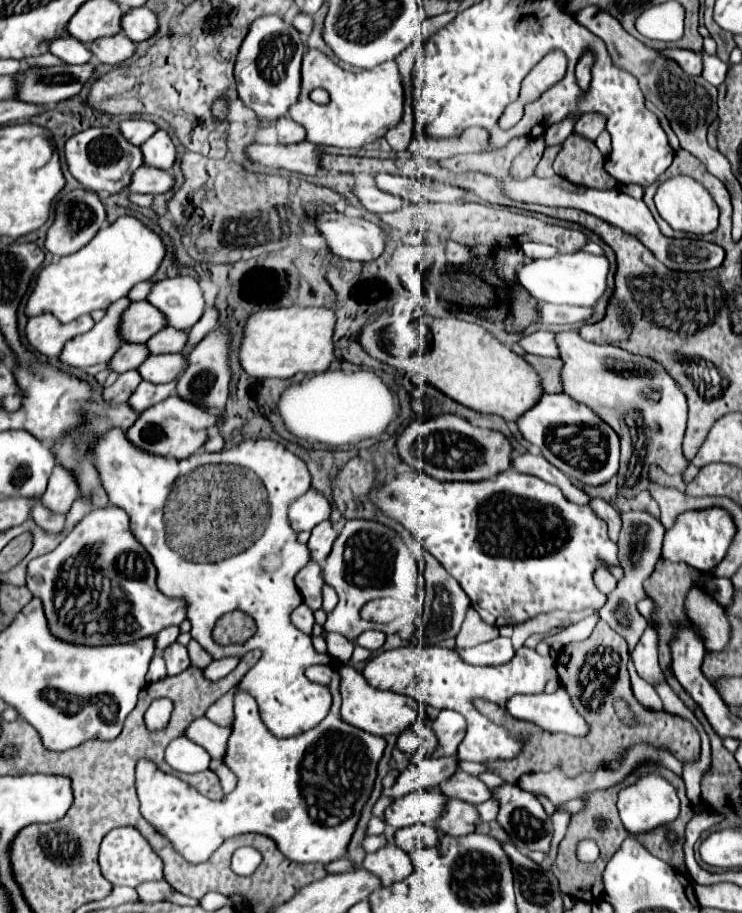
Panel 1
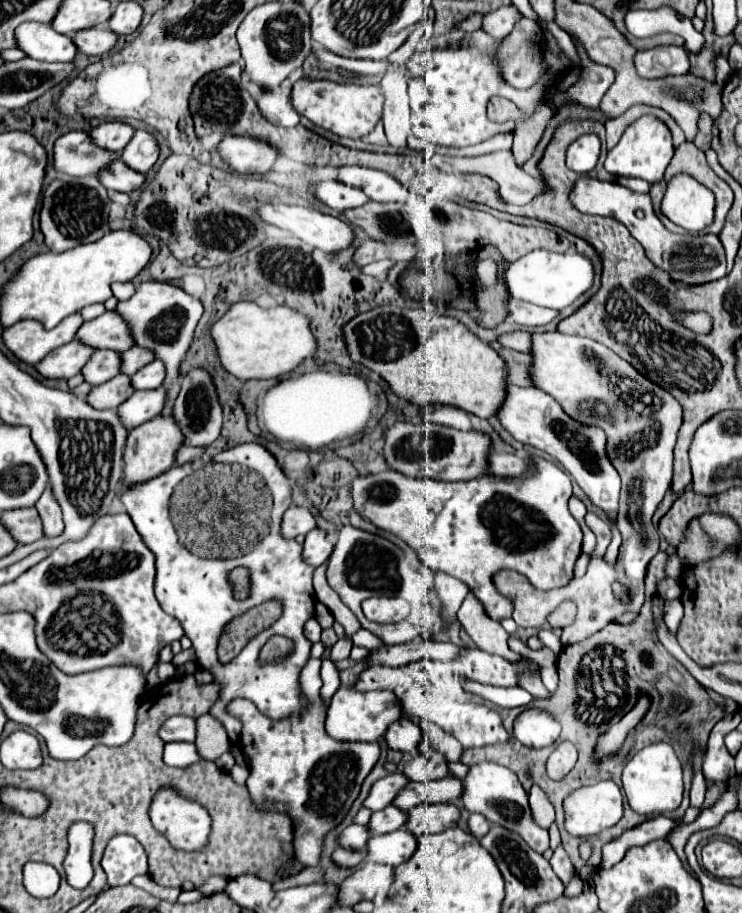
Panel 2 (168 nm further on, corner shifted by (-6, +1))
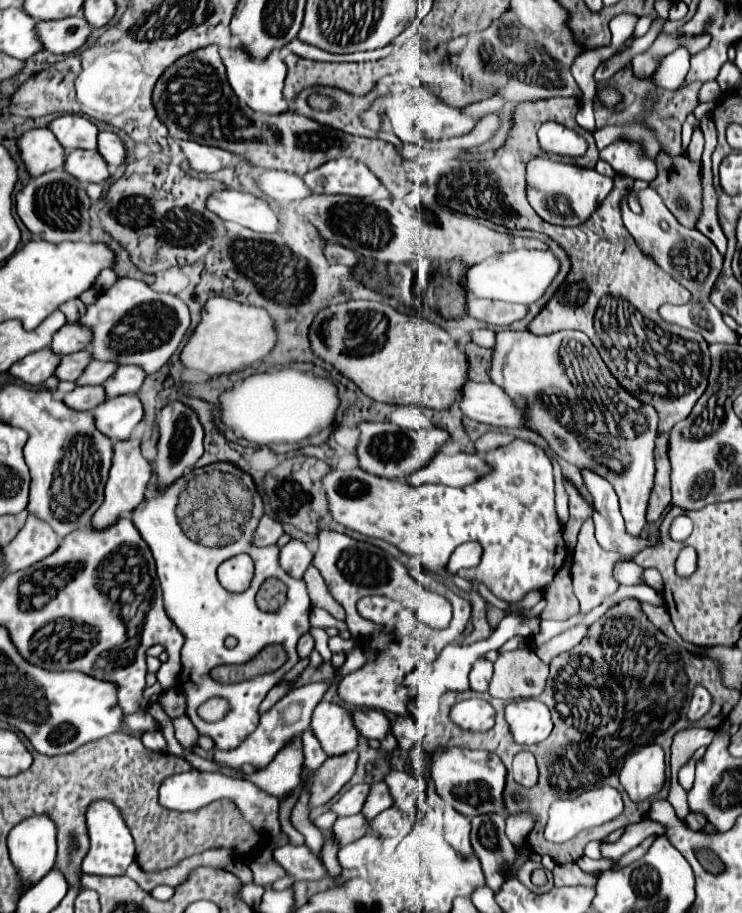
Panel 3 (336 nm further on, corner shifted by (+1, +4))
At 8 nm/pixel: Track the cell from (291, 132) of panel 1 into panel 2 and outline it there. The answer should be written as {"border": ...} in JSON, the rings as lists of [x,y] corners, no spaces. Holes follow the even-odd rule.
{"border":[[[286,80],[282,88],[278,88],[278,92],[260,92],[258,94],[258,108],[262,116],[276,126],[296,128],[300,124],[298,112],[294,112],[294,108],[290,108],[290,102],[288,102],[290,88],[292,84],[290,80]]]}

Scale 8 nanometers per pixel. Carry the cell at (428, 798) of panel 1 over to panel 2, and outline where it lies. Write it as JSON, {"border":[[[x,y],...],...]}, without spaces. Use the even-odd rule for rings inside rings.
{"border":[[[390,804],[384,810],[378,810],[372,814],[368,828],[372,834],[386,834],[386,832],[394,832],[398,828],[404,828],[406,822],[408,822],[408,812]]]}

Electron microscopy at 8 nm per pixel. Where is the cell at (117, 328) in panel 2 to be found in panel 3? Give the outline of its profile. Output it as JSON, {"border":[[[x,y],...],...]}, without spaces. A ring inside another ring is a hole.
{"border":[[[67,323],[53,335],[51,351],[57,355],[75,353],[81,349],[87,349],[89,339],[91,339],[91,333],[87,333],[87,329],[83,329],[81,325],[75,325],[75,323]]]}

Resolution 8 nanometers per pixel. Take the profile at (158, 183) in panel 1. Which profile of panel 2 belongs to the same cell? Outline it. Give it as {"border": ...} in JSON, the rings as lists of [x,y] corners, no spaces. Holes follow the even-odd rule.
{"border":[[[116,160],[116,164],[110,164],[110,168],[106,168],[106,172],[102,172],[98,180],[108,190],[116,190],[116,192],[134,192],[146,184],[146,176],[140,172],[134,172],[122,160]]]}

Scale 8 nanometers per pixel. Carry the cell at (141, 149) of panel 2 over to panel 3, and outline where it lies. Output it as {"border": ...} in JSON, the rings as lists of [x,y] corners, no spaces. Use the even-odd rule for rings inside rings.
{"border":[[[99,131],[99,135],[97,135],[97,151],[107,161],[109,169],[115,169],[119,163],[125,161],[125,147],[123,147],[123,143],[119,141],[119,137],[115,133]]]}

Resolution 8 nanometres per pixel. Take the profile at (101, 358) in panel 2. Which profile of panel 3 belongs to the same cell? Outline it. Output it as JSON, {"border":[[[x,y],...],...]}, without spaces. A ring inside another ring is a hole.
{"border":[[[77,351],[71,355],[63,355],[57,369],[55,369],[55,377],[59,381],[75,381],[75,377],[79,377],[79,371],[83,371],[83,365],[87,365],[91,361],[87,351]]]}

